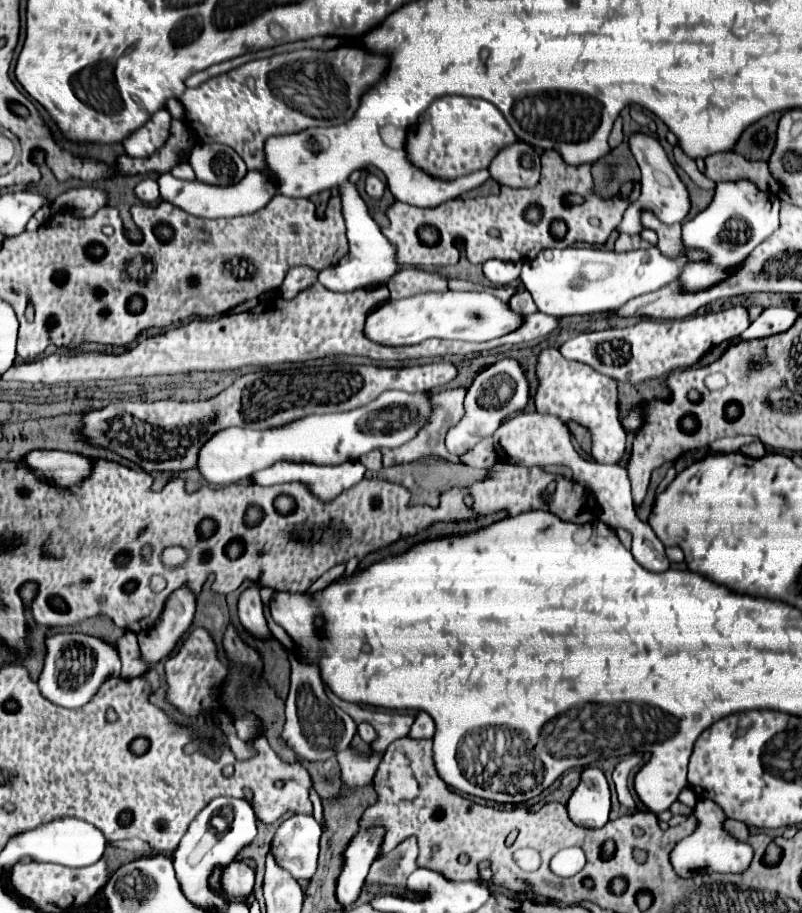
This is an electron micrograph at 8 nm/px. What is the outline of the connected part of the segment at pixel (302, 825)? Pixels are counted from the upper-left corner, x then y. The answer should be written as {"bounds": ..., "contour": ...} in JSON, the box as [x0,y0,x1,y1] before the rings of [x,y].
{"bounds":[274,815,322,881],"contour":[[[292,815],[274,837],[274,857],[298,881],[310,881],[316,873],[322,829],[312,815]]]}

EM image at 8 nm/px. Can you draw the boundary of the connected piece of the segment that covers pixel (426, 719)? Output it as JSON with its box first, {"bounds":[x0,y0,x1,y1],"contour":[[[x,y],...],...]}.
{"bounds":[408,713,434,739],"contour":[[[418,713],[416,715],[416,721],[412,723],[410,731],[408,731],[408,737],[410,739],[432,739],[434,735],[434,721],[428,713]]]}

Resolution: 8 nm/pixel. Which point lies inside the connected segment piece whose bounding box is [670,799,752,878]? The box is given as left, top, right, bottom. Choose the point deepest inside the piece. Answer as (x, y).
(709, 848)

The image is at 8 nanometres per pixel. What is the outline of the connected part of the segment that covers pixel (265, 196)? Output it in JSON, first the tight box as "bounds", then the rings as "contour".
{"bounds":[158,171,274,219],"contour":[[[248,171],[248,175],[244,177],[244,181],[240,181],[240,185],[226,185],[226,187],[215,185],[204,187],[202,181],[180,181],[180,179],[172,177],[170,173],[166,173],[166,175],[158,177],[158,187],[160,187],[162,201],[168,201],[170,205],[174,205],[194,217],[206,217],[206,219],[229,218],[256,213],[274,197],[274,193],[270,193],[268,187],[264,185],[264,177],[256,171]]]}

